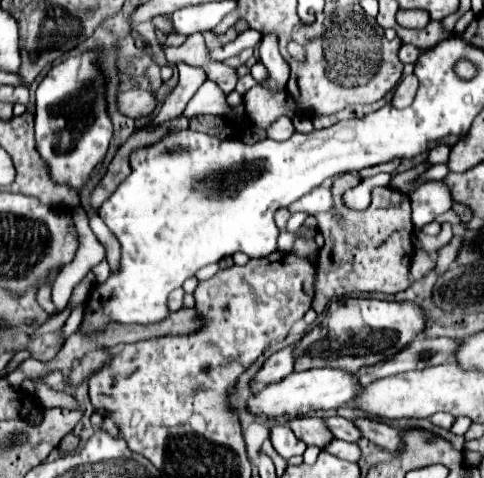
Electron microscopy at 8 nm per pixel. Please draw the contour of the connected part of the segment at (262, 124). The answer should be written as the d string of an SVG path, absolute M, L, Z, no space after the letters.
M260 84L252 87L243 96L243 100L248 119L260 129L266 129L280 115L296 113L296 105L292 105L292 99L288 99L286 93L272 95L268 93L267 87Z

